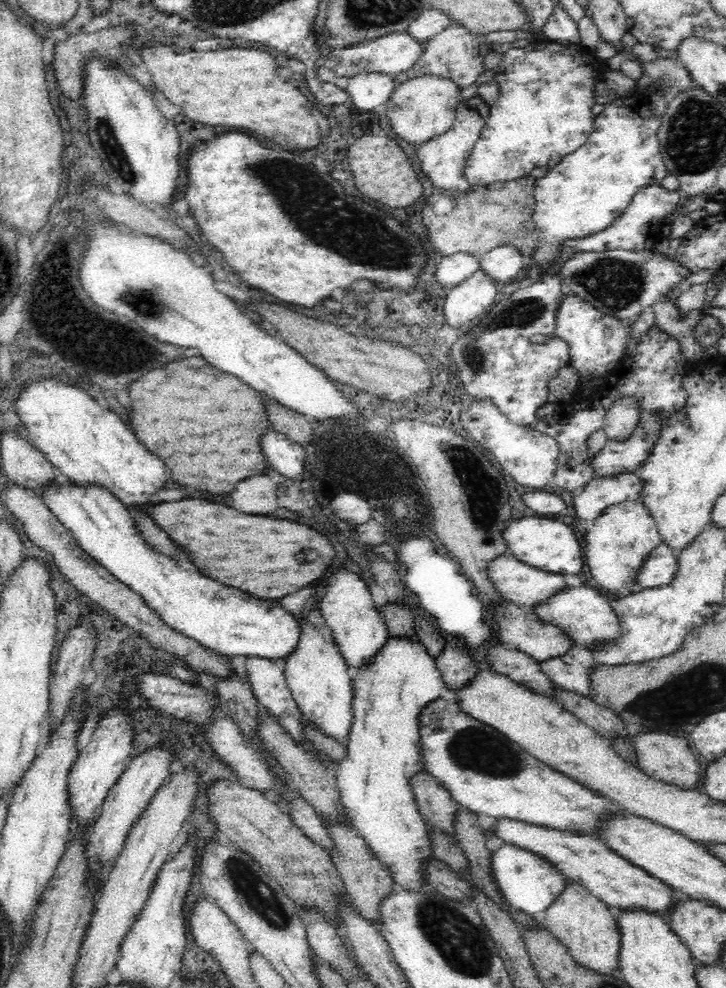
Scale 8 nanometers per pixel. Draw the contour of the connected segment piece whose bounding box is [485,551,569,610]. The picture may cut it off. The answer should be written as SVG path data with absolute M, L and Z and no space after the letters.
M506 552L500 556L496 555L492 560L487 562L485 572L494 585L498 594L501 594L506 601L512 602L518 606L530 610L534 605L544 602L550 598L557 590L569 586L564 582L560 574L554 574L545 570L540 570L535 566L520 561L512 552Z

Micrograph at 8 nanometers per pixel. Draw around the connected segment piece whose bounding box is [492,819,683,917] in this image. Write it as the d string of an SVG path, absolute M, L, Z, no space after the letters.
M509 819L498 820L498 823L492 826L492 830L495 832L494 837L500 839L500 843L526 848L547 858L570 882L585 886L614 911L626 913L628 910L641 910L664 917L683 902L676 896L674 887L655 878L644 868L632 865L632 862L611 850L597 836L579 836Z

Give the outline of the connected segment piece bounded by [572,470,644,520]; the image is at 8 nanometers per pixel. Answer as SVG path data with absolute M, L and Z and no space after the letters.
M635 470L620 475L594 477L581 491L574 494L574 506L578 518L594 520L604 514L606 507L626 502L640 500L644 481Z

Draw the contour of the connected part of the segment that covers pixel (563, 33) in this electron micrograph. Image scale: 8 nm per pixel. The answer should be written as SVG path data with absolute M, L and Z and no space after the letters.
M558 4L552 9L551 15L541 26L544 41L554 41L565 44L578 43L578 25L564 8L564 4Z

